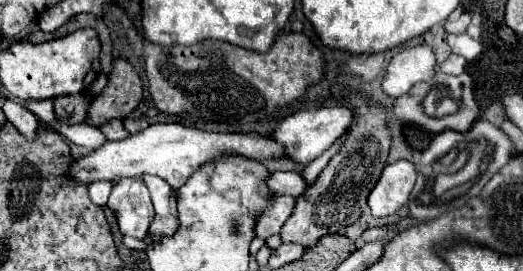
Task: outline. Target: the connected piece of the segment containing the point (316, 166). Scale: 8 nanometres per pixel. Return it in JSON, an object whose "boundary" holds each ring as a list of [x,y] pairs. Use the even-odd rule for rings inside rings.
{"boundary":[[[344,135],[339,137],[336,142],[321,156],[309,163],[302,173],[302,177],[308,185],[312,184],[322,170],[327,166],[329,160],[340,150],[344,142]]]}

